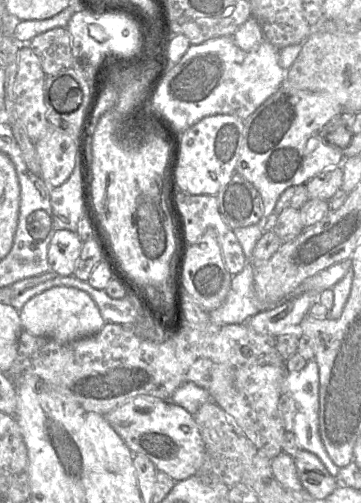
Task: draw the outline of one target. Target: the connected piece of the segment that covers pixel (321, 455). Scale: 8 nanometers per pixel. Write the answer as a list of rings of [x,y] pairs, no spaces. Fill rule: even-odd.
[[[309,360],[300,371],[286,373],[281,383],[281,393],[288,394],[295,401],[296,415],[294,417],[292,433],[300,449],[315,454],[324,464],[330,475],[337,477],[340,468],[330,459],[319,434],[319,373],[316,361]]]

